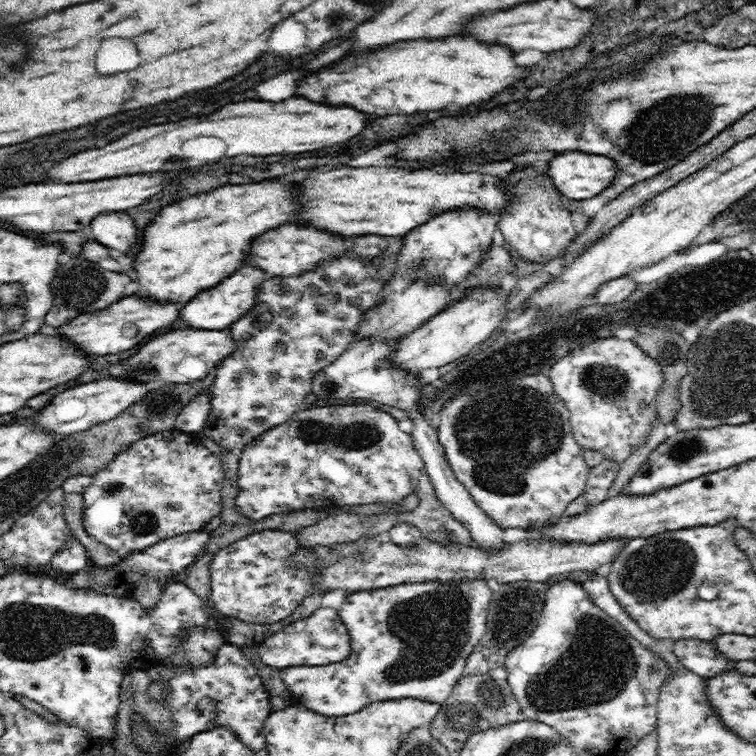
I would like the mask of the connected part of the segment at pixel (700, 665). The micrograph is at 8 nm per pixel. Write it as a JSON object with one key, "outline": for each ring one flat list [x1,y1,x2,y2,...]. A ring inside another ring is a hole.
{"outline":[[676,639,673,649,678,660,701,677,709,679,725,670,734,669,734,664,718,652,715,641]]}

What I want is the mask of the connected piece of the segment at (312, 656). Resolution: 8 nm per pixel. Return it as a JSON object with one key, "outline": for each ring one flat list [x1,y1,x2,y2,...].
{"outline":[[318,607,310,616,295,620,263,640,258,644,257,649,266,666,275,666,279,669,288,666,320,666,348,658,351,651,351,638,338,610]]}

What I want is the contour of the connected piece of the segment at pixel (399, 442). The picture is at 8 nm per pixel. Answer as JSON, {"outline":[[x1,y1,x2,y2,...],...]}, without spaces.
{"outline":[[346,401,341,405,320,406,320,408,318,408,318,406,316,406,316,408,309,407,300,412,296,411,287,421,267,430,260,437,252,440,248,446,239,453,238,496,235,504,240,513,253,521,273,514,291,513,306,509,320,511,344,506,397,504,406,498,408,494,415,492,424,469,423,460,415,450,414,440,411,434,406,434,406,432,400,430,396,418,392,417,388,412,372,408,370,404,356,404,352,401]]}

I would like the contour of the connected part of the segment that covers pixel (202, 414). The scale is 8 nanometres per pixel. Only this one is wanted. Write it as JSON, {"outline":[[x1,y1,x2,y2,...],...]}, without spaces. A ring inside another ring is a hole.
{"outline":[[200,392,186,404,176,417,175,428,182,433,200,433,211,411,211,395]]}

